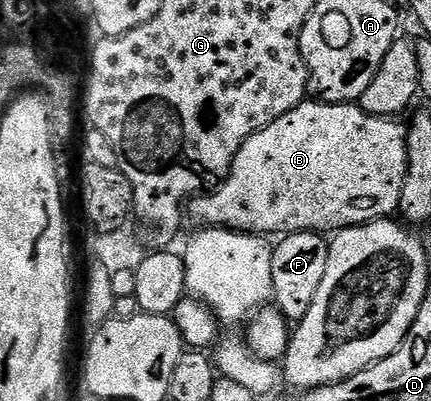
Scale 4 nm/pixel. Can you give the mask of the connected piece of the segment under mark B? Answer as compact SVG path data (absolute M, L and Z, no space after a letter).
M305 100L286 112L286 116L278 116L274 124L250 136L250 140L238 148L238 156L234 156L228 173L230 181L221 182L207 196L191 199L186 206L187 217L193 218L200 228L217 226L261 236L301 234L303 230L339 232L347 226L387 218L400 209L408 163L407 139L405 123L396 118L367 114L356 104Z

